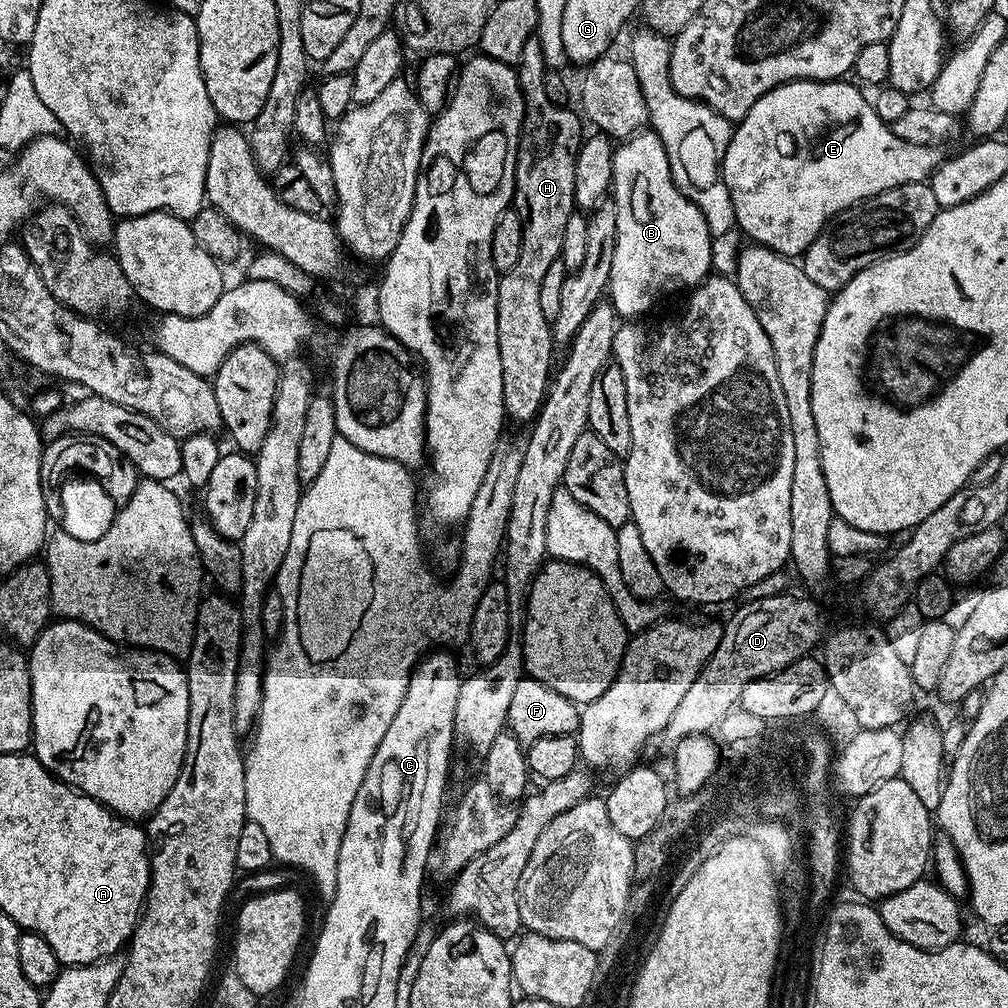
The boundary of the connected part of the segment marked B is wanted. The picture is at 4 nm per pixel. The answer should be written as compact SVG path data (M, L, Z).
M641 130L635 136L629 137L627 140L615 145L612 154L612 191L610 193L610 202L616 207L618 232L616 234L616 241L614 242L614 263L610 265L610 282L608 283L607 295L610 297L610 303L616 307L617 317L640 318L643 312L650 311L659 302L660 296L666 295L667 292L680 292L683 288L691 290L697 284L701 284L703 280L708 279L710 273L713 271L712 243L714 243L714 237L712 231L708 229L708 223L702 214L702 210L698 210L698 206L694 206L694 202L690 202L690 198L686 198L686 194L682 194L682 190L678 190L678 186L672 177L670 162L666 158L666 146L655 132Z

